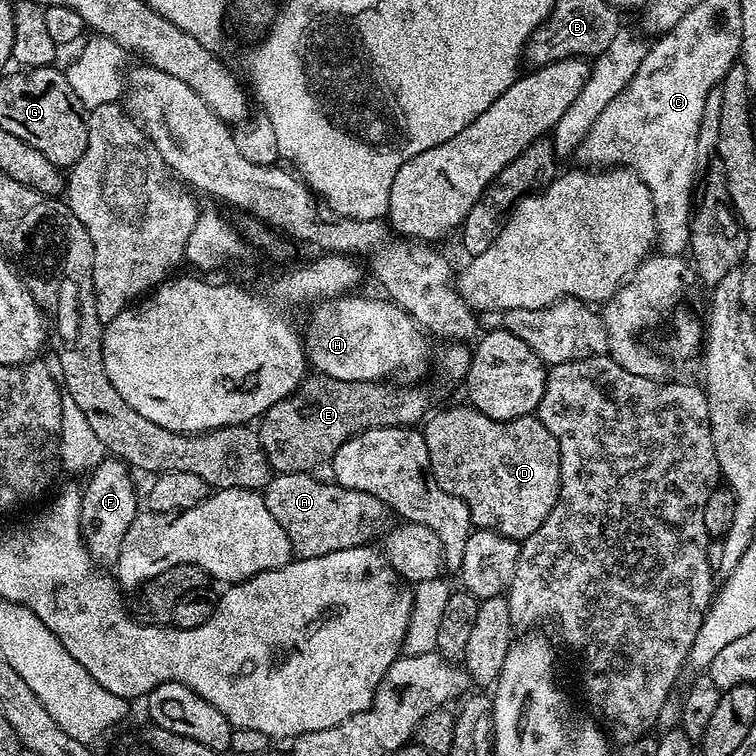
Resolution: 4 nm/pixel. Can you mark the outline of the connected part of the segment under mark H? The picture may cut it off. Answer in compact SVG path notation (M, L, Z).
M345 294L334 300L321 300L315 305L312 317L308 320L308 329L302 332L304 351L309 365L319 375L338 378L342 382L377 382L387 381L387 376L400 376L405 385L412 386L415 380L420 380L428 372L428 344L424 341L425 333L407 314L387 298L371 300L361 294Z

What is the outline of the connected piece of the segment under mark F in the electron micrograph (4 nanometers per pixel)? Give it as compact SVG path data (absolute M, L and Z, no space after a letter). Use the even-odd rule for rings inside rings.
M105 458L87 477L88 485L83 485L80 501L80 532L84 536L84 546L92 559L100 566L115 565L126 539L126 530L138 514L136 508L136 484L132 481L133 469L123 460Z

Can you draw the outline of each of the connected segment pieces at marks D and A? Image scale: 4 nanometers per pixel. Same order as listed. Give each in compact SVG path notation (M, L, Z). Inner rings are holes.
M463 407L433 411L423 421L432 476L446 494L454 494L454 498L466 502L473 529L497 532L517 542L526 541L546 522L558 502L558 442L535 415L491 420L477 408Z
M284 472L273 475L262 489L266 510L286 530L286 538L290 538L292 551L299 559L322 558L322 554L334 554L334 550L371 545L372 539L393 523L393 513L374 494L350 490L318 477L311 472Z

